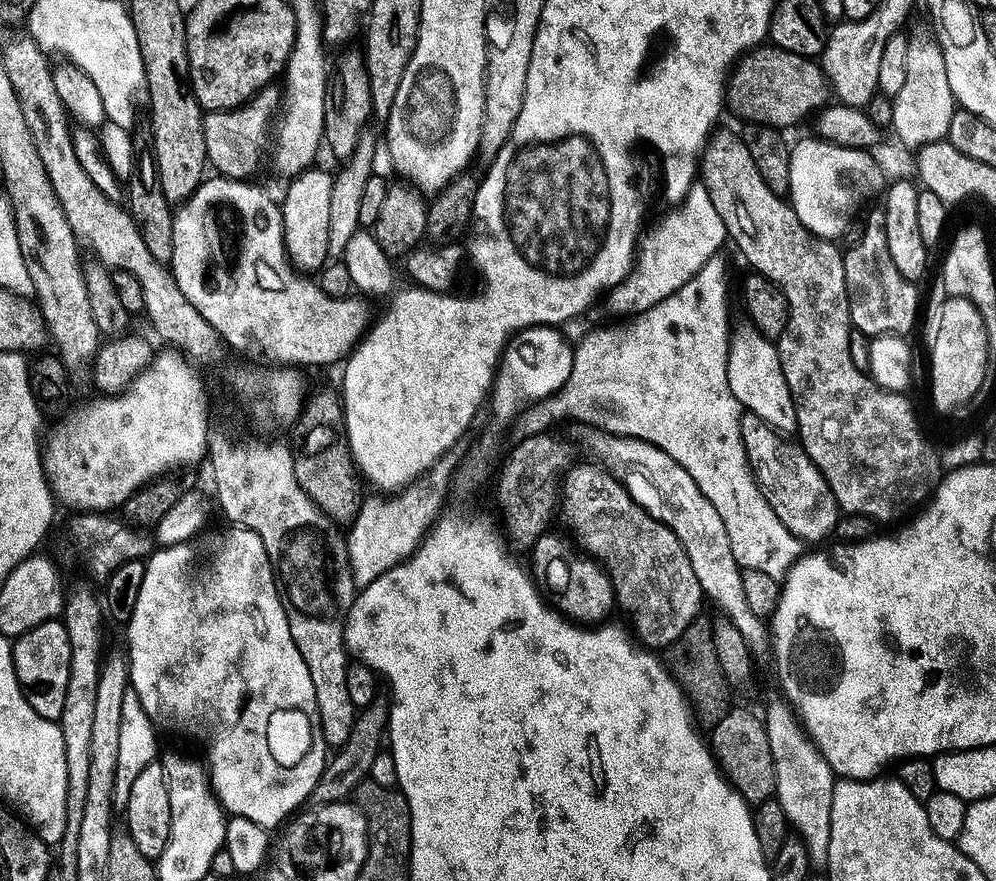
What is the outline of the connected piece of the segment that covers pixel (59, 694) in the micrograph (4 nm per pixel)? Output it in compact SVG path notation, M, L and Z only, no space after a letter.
M51 620L19 637L13 643L12 657L18 682L30 706L34 706L34 714L42 714L42 718L47 720L59 721L66 704L66 692L70 683L70 637L64 623L60 620Z

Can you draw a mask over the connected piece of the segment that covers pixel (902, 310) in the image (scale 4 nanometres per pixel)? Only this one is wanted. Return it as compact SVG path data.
M876 210L869 218L860 241L852 249L847 249L844 265L853 329L869 338L911 337L916 319L920 316L921 289L902 278L898 266L894 266L894 258L890 258L890 241L886 238L886 214L883 210Z

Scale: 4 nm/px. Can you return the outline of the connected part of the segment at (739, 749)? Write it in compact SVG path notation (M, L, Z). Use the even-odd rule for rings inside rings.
M729 707L710 732L710 747L722 761L726 775L749 806L759 806L776 794L775 766L765 721L748 708Z

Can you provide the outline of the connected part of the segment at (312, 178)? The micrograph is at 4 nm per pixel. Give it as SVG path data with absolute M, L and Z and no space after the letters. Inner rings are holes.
M309 170L295 177L282 199L284 213L284 237L288 259L301 274L320 274L329 263L330 257L330 202L333 201L333 173Z

